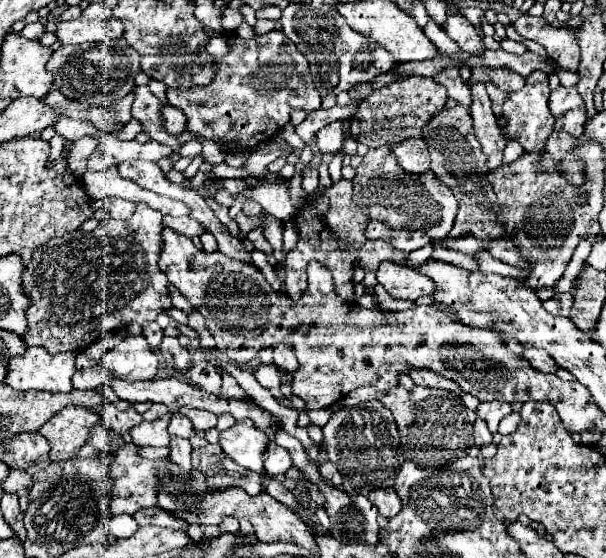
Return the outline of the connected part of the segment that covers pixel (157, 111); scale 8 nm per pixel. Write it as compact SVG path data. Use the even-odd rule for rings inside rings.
M136 86L136 100L132 106L132 116L142 124L144 134L148 134L152 140L156 140L160 144L168 144L174 150L180 148L178 138L174 138L166 132L164 118L162 118L162 104L150 92L148 86Z

